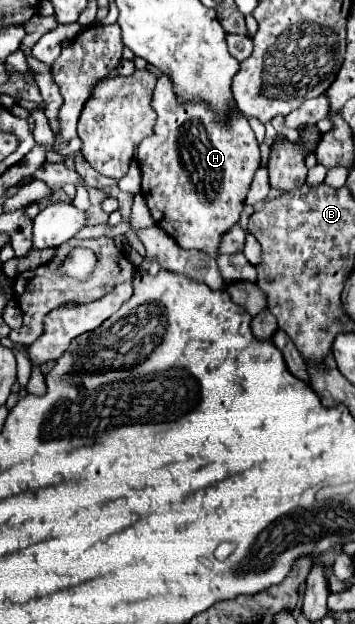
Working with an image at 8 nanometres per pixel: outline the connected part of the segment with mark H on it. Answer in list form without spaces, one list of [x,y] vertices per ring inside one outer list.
[[[166,75],[158,79],[152,107],[158,115],[154,133],[138,145],[142,195],[156,225],[174,237],[182,249],[198,249],[216,257],[220,235],[238,223],[254,171],[260,165],[260,149],[254,131],[244,113],[236,109],[236,103],[230,103],[222,115],[214,113],[210,105],[202,105],[202,101],[178,101],[178,97],[174,97],[174,85],[170,85],[170,77]]]

